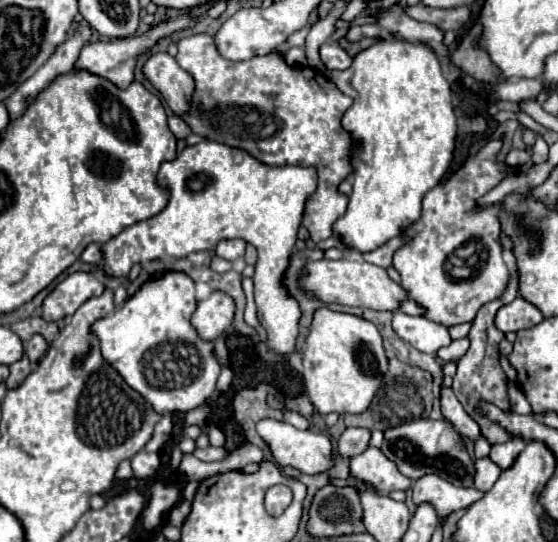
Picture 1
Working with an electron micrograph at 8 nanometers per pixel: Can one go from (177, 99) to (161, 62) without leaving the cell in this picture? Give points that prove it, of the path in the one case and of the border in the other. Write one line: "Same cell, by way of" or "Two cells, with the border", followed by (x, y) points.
Same cell, by way of (165, 77)

